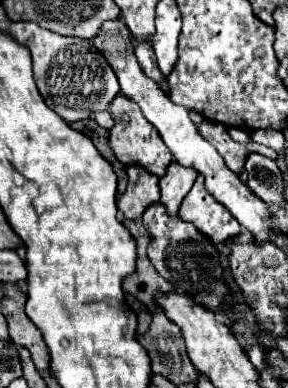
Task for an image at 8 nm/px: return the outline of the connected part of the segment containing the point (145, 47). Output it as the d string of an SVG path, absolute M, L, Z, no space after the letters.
M131 37L133 41L133 47L135 47L135 55L137 55L137 61L143 69L143 73L149 77L149 79L155 79L157 83L163 81L163 75L155 63L155 53L153 53L153 47L149 41L137 41L135 37Z

